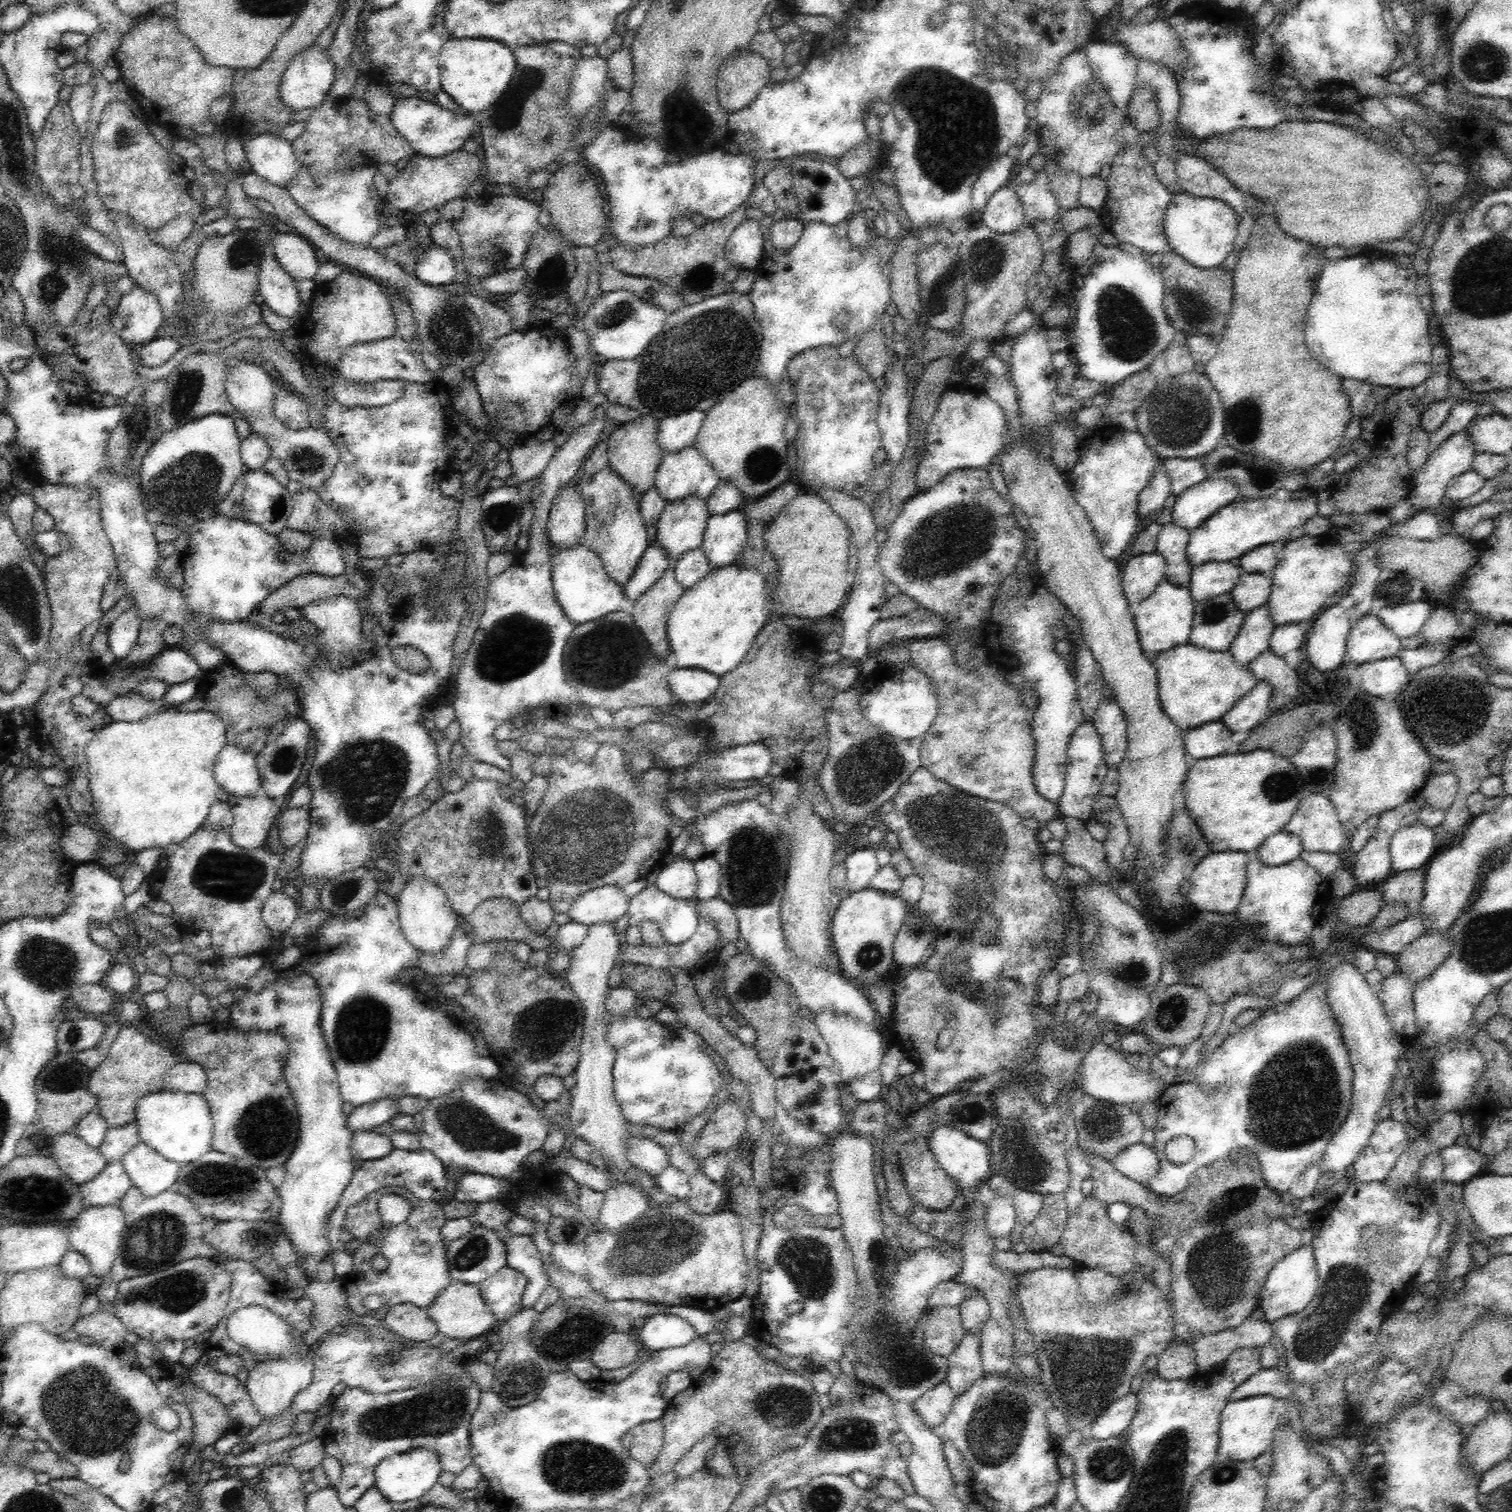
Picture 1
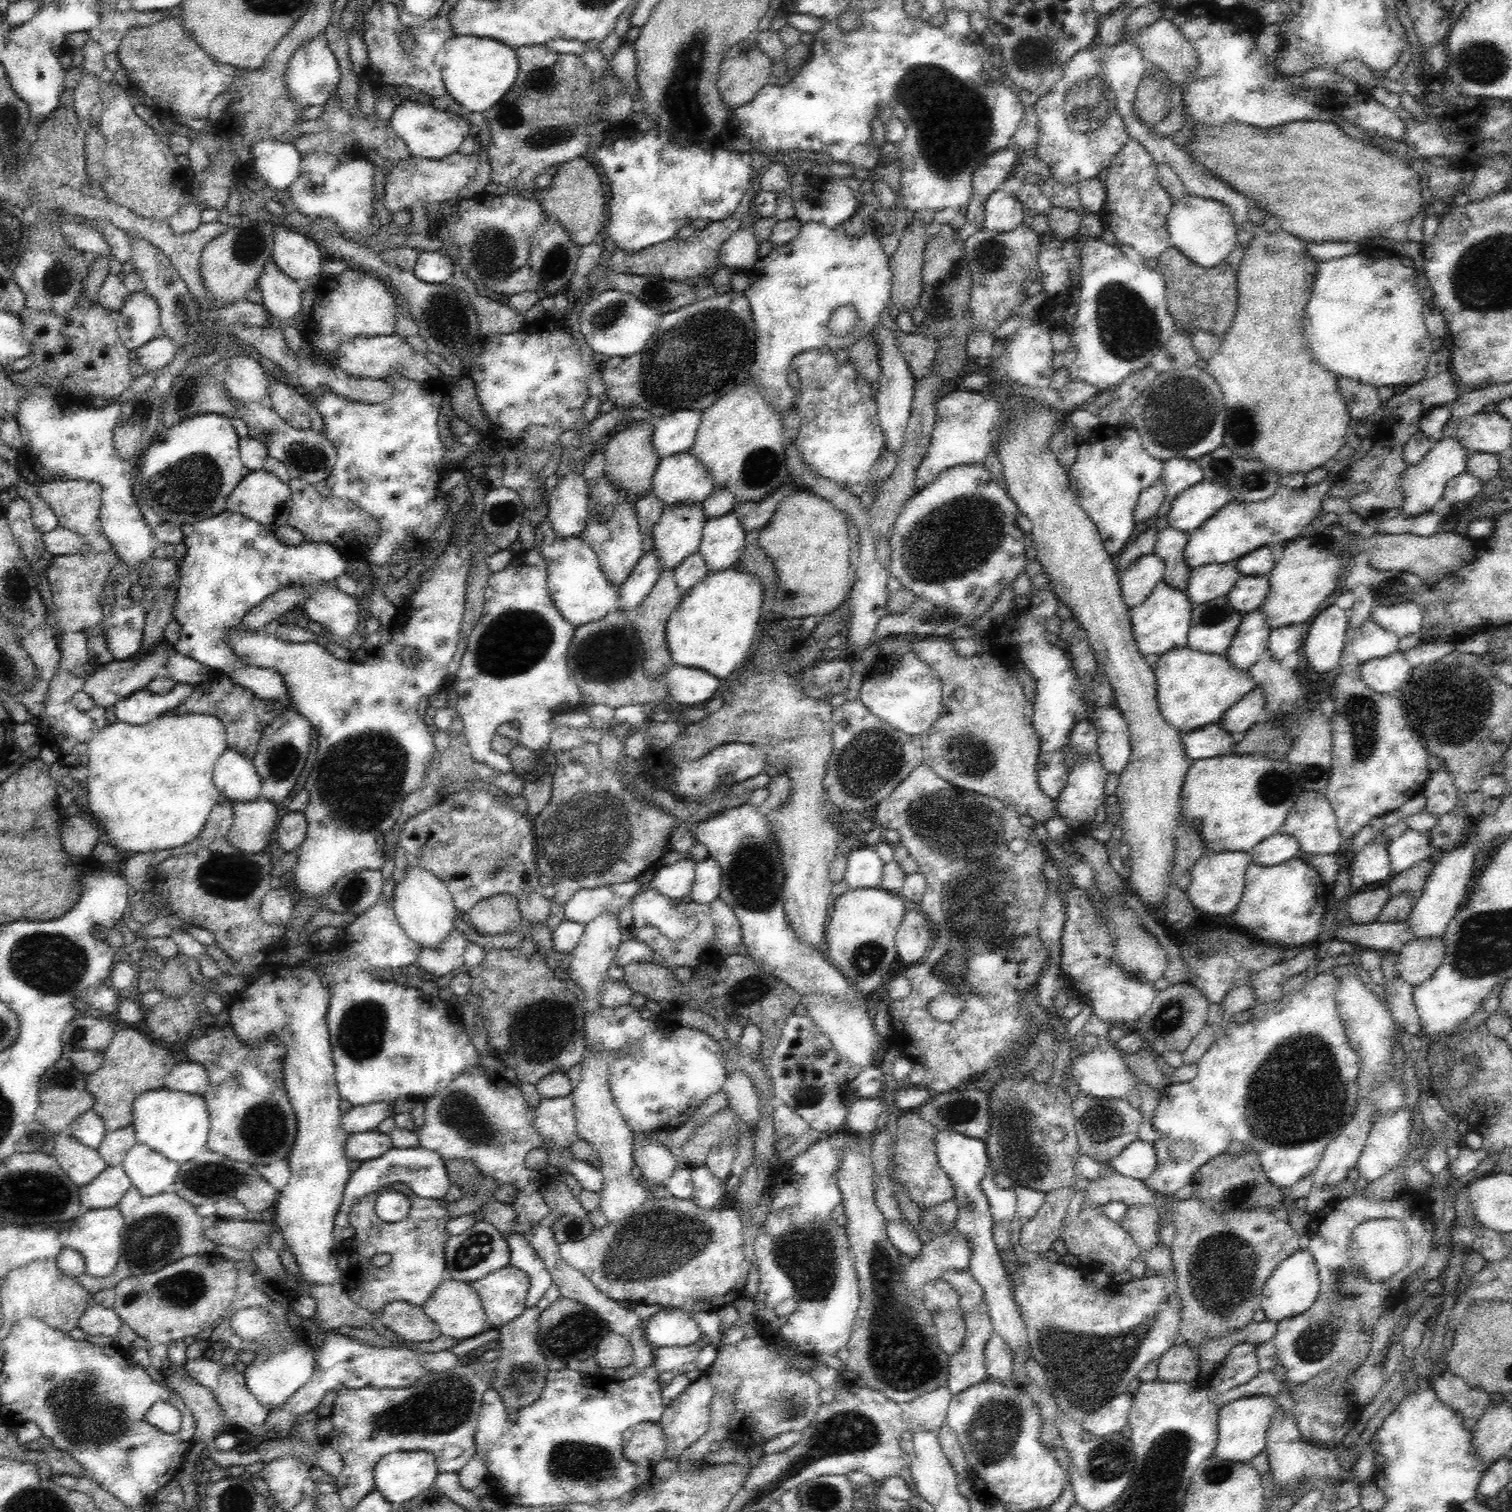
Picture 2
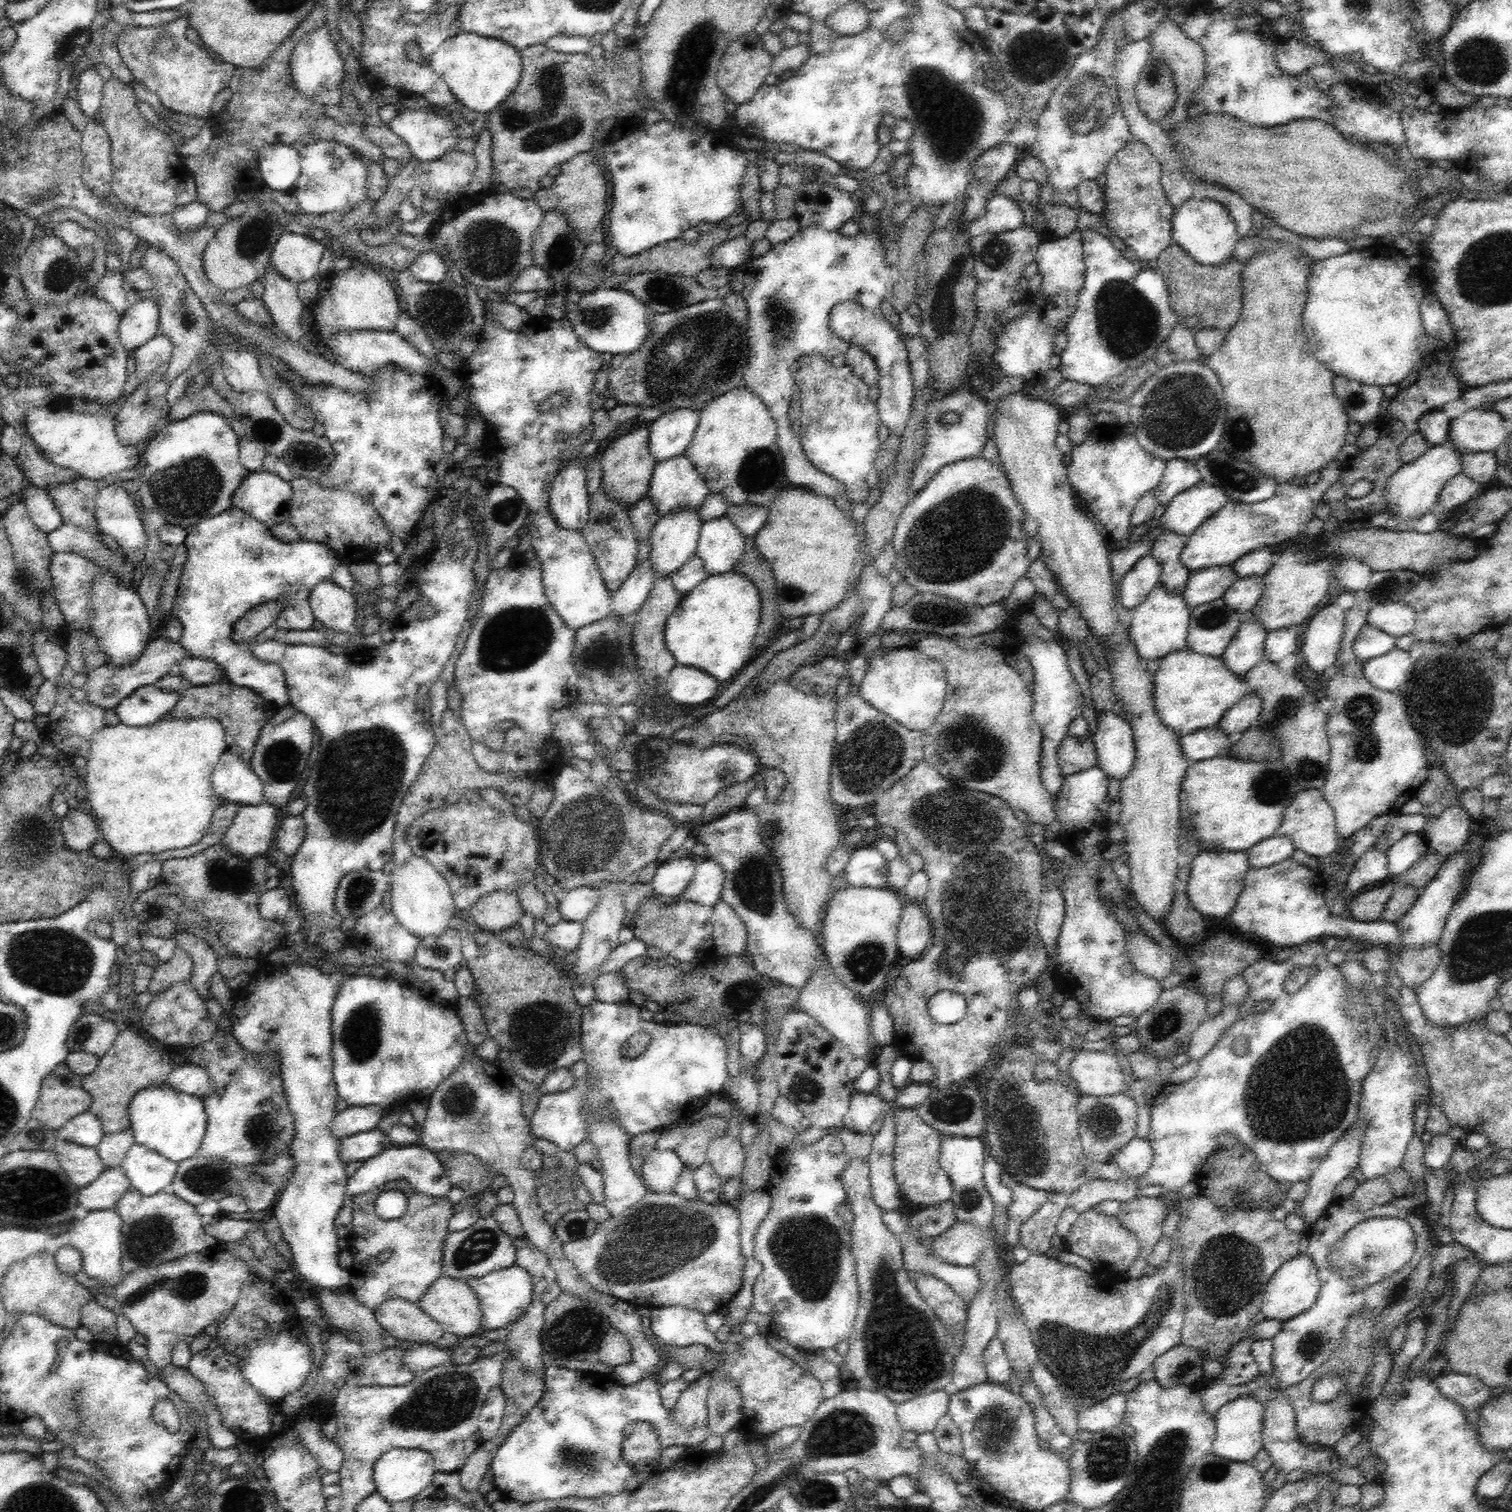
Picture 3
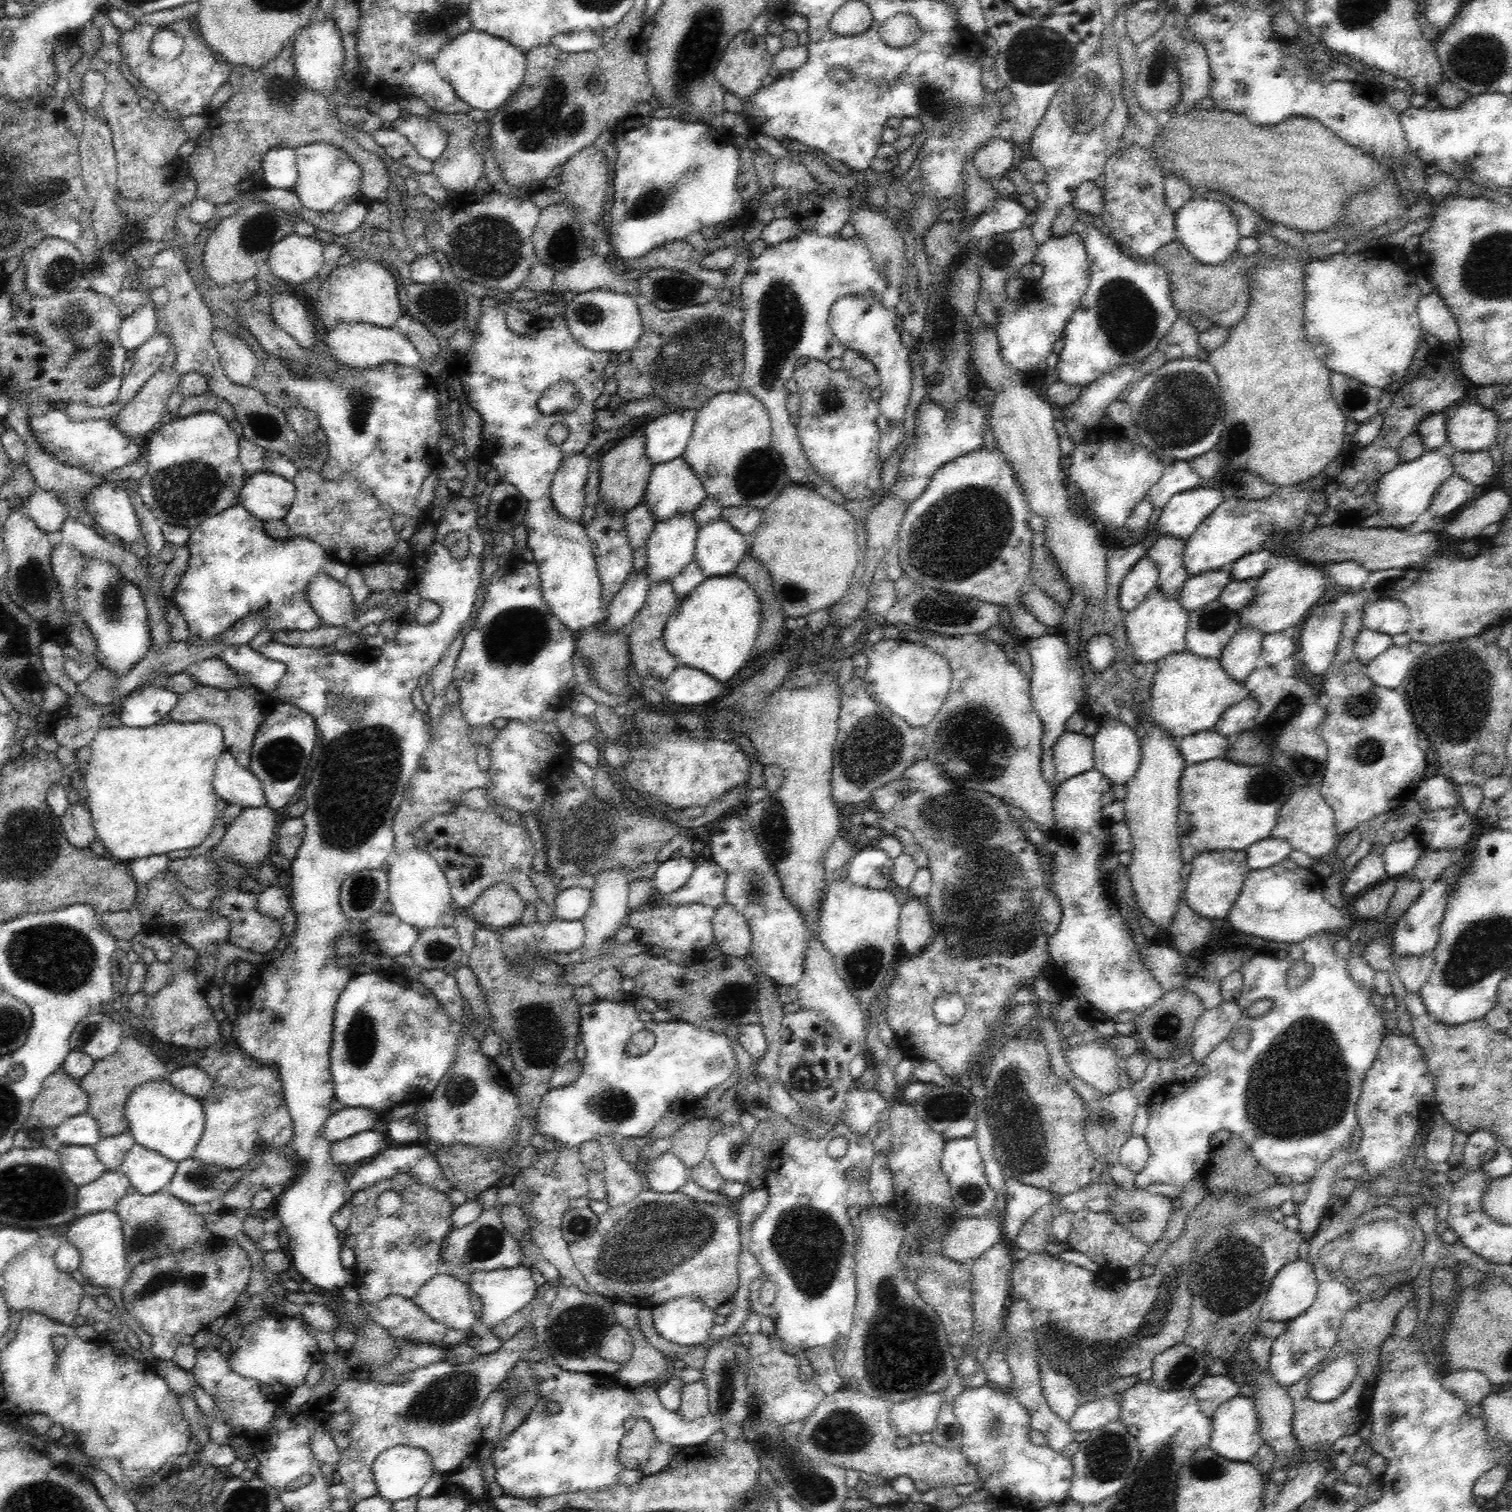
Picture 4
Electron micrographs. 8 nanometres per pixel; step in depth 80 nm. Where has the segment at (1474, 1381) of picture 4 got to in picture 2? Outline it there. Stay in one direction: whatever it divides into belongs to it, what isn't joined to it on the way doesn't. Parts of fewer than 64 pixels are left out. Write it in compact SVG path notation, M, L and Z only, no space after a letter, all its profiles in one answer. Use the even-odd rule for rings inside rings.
M1446 1369L1438 1380L1432 1382L1432 1386L1439 1398L1463 1418L1479 1419L1490 1401L1489 1392L1470 1386L1461 1376Z

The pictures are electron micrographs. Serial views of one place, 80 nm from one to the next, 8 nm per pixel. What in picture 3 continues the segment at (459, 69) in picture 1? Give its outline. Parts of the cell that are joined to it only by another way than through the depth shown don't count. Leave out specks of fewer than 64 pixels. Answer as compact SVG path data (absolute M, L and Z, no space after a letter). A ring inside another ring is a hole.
M461 31L444 40L428 62L462 106L476 112L490 112L507 100L517 87L523 72L521 51L502 40L474 32Z

